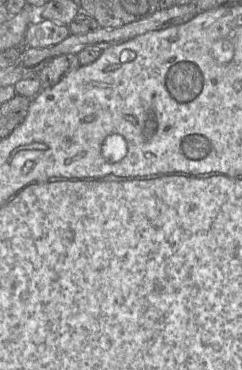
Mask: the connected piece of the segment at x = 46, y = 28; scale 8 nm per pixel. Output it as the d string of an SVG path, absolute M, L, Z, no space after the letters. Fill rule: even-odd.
M35 19L27 28L23 47L44 48L56 45L70 35L68 26L47 19Z

